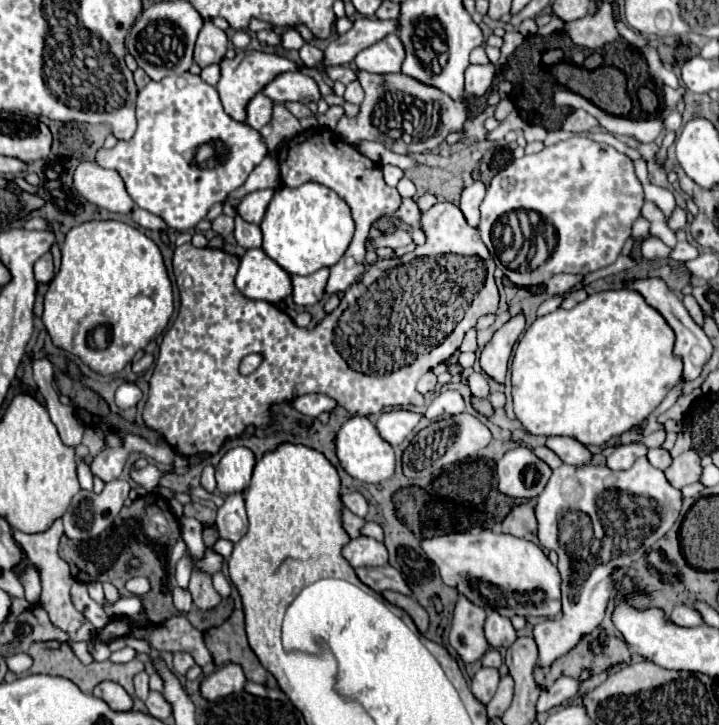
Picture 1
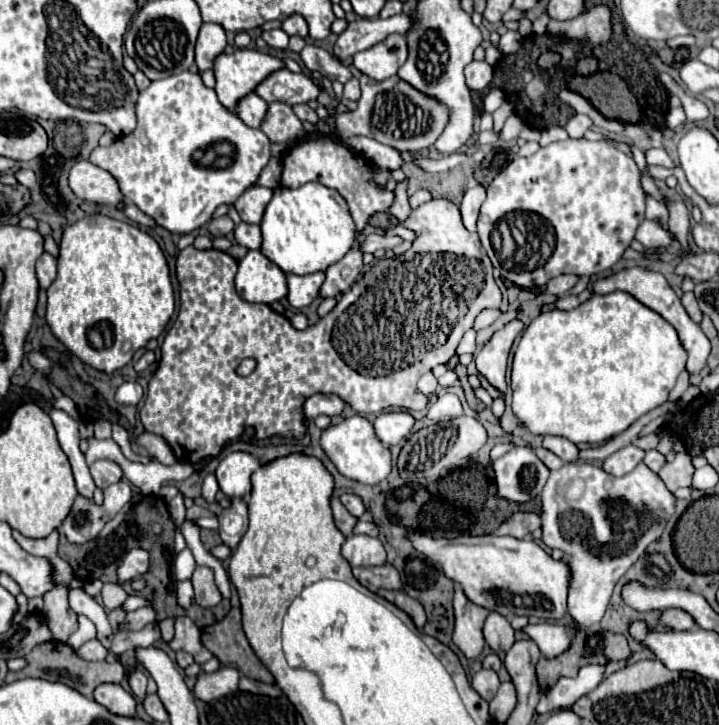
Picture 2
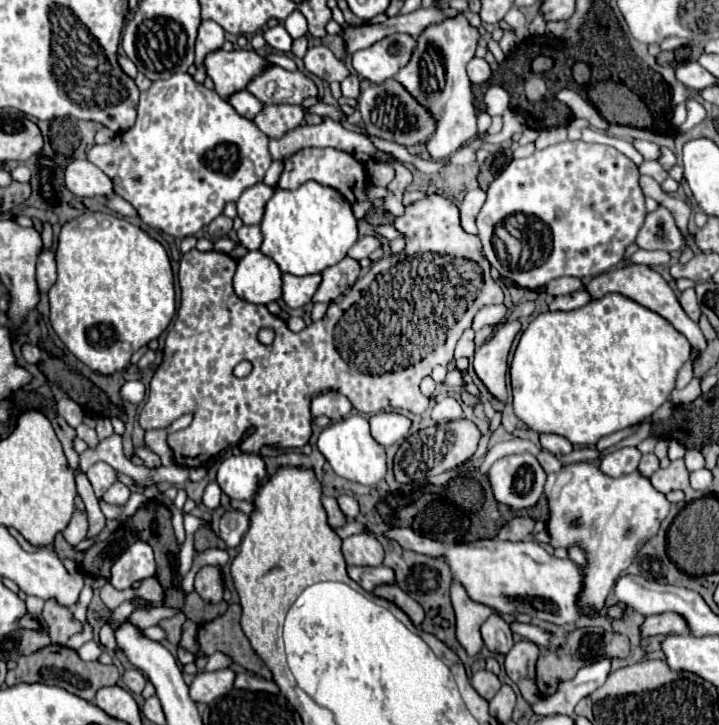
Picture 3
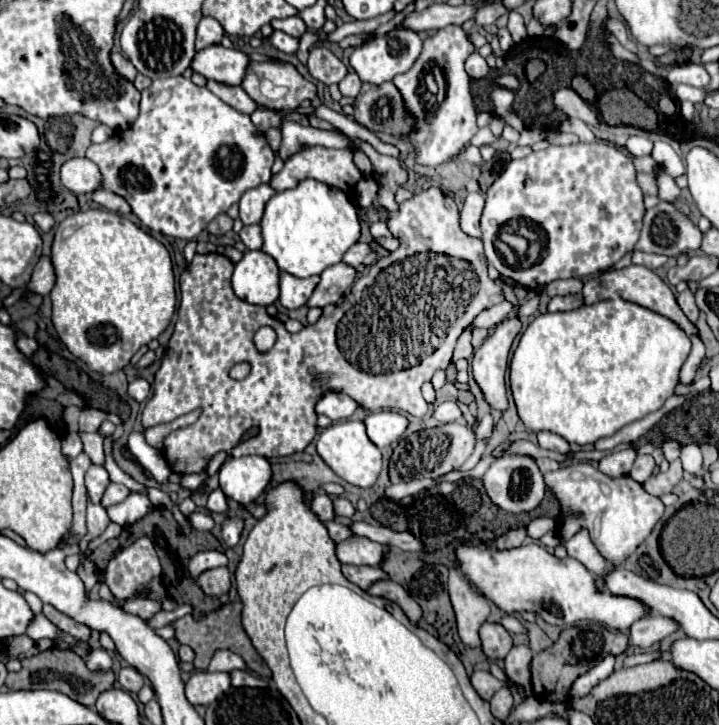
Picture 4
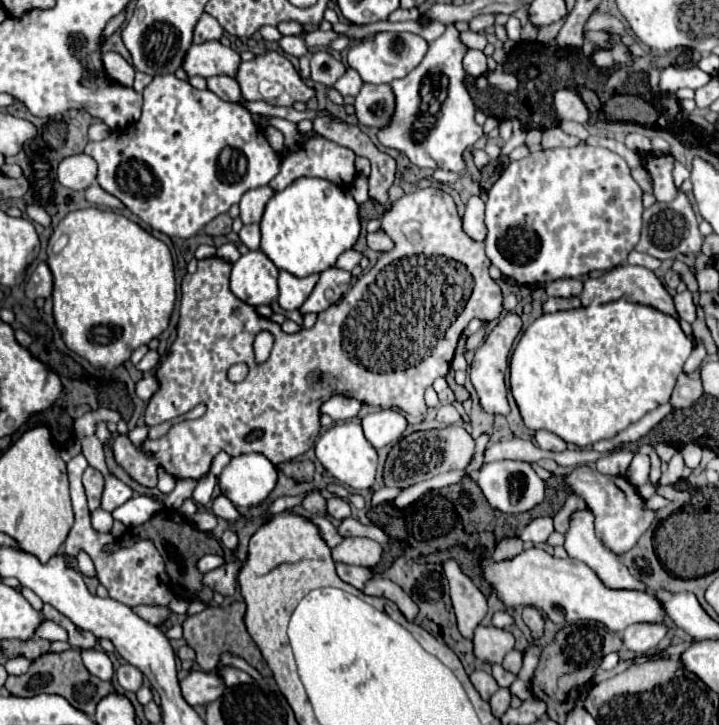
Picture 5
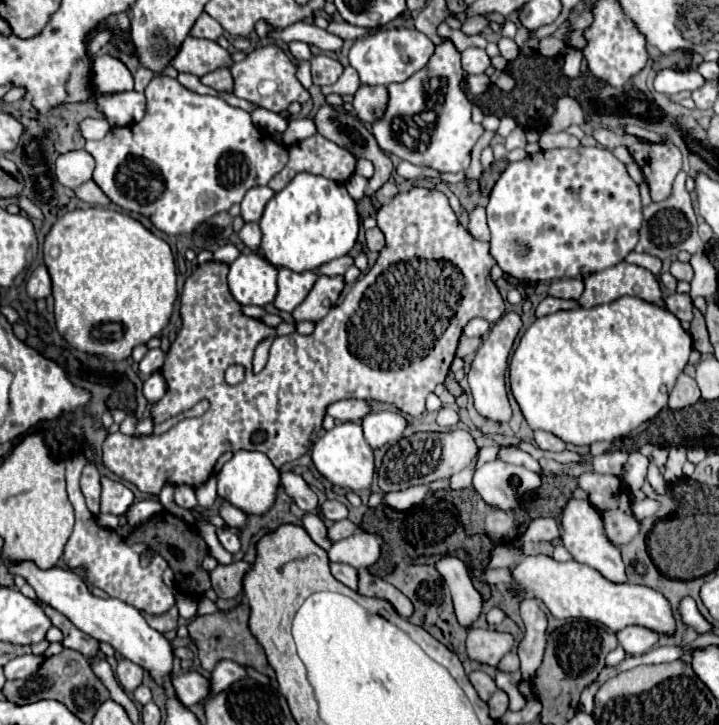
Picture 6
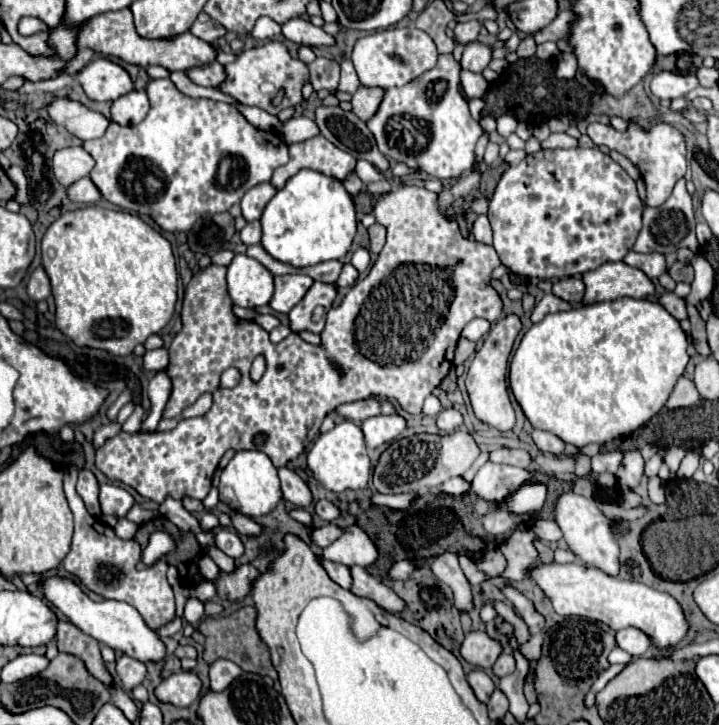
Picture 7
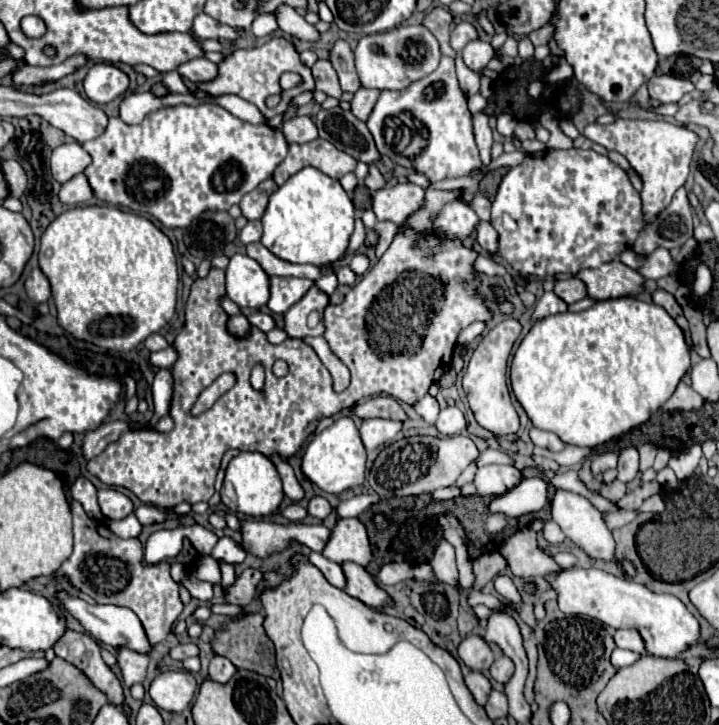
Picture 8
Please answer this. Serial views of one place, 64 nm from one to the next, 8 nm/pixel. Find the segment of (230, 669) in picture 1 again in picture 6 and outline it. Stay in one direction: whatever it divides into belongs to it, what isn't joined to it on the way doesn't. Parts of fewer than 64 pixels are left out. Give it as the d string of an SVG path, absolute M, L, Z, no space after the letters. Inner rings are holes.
M186 672L182 676L176 676L172 680L174 688L176 688L176 696L178 700L184 704L184 706L192 706L192 704L198 704L202 700L206 700L208 696L212 696L212 690L210 690L210 680L204 678L200 672Z

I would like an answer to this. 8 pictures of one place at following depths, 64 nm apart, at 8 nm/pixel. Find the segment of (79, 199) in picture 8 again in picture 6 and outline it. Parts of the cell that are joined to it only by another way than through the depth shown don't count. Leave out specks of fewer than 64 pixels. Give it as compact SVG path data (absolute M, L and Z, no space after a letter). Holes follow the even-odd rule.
M88 180L80 188L76 188L76 196L92 206L108 206L110 204L110 198L98 188L98 184L94 180Z

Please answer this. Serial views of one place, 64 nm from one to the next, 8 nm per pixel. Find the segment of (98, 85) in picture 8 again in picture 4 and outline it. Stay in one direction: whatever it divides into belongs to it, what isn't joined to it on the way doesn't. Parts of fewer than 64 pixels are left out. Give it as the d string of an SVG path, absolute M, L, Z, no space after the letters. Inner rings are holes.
M112 52L112 64L114 64L114 68L116 68L116 72L120 72L120 76L124 76L126 80L132 80L134 82L134 78L136 78L136 68L134 68L134 64L128 60L128 58L124 58L122 54L118 54L118 52Z

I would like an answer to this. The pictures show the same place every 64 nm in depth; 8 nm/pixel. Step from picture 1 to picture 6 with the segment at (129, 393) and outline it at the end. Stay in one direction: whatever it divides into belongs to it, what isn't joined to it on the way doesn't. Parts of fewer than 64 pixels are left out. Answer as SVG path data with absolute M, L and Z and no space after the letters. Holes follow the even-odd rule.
M154 372L154 374L150 374L150 376L144 380L144 384L142 384L142 394L144 394L144 398L152 404L152 402L160 400L160 396L164 396L164 388L166 388L164 378L160 376L160 372Z

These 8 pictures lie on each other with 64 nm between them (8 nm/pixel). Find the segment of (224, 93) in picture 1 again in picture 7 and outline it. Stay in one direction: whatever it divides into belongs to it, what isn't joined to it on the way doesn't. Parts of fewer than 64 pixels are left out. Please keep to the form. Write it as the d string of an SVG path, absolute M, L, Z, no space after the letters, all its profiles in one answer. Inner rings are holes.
M128 8L118 10L118 12L106 12L100 16L94 16L92 20L88 20L78 34L78 48L92 48L104 56L116 56L122 58L130 64L138 64L142 68L146 68L148 64L158 64L164 66L168 70L190 70L194 66L204 66L204 64L212 64L218 56L216 48L196 36L192 36L190 32L184 32L180 36L174 36L172 40L144 40L140 36L136 36L134 24L132 24L132 12Z

